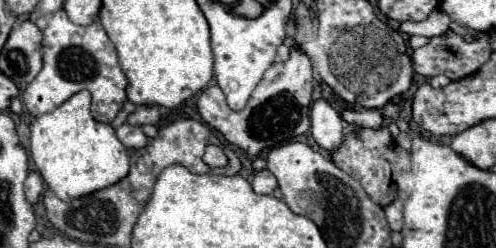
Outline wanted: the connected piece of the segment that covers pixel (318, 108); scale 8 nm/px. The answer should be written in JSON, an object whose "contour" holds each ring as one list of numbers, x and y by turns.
{"contour":[[315,100,311,106,311,136,327,152,343,144,343,120,325,100]]}

